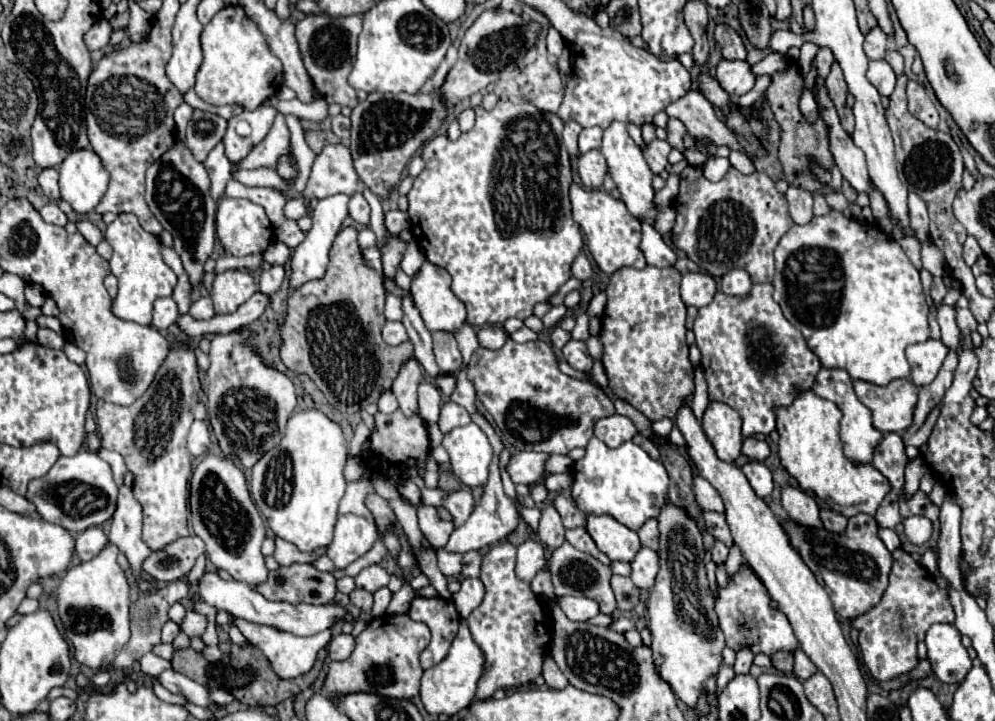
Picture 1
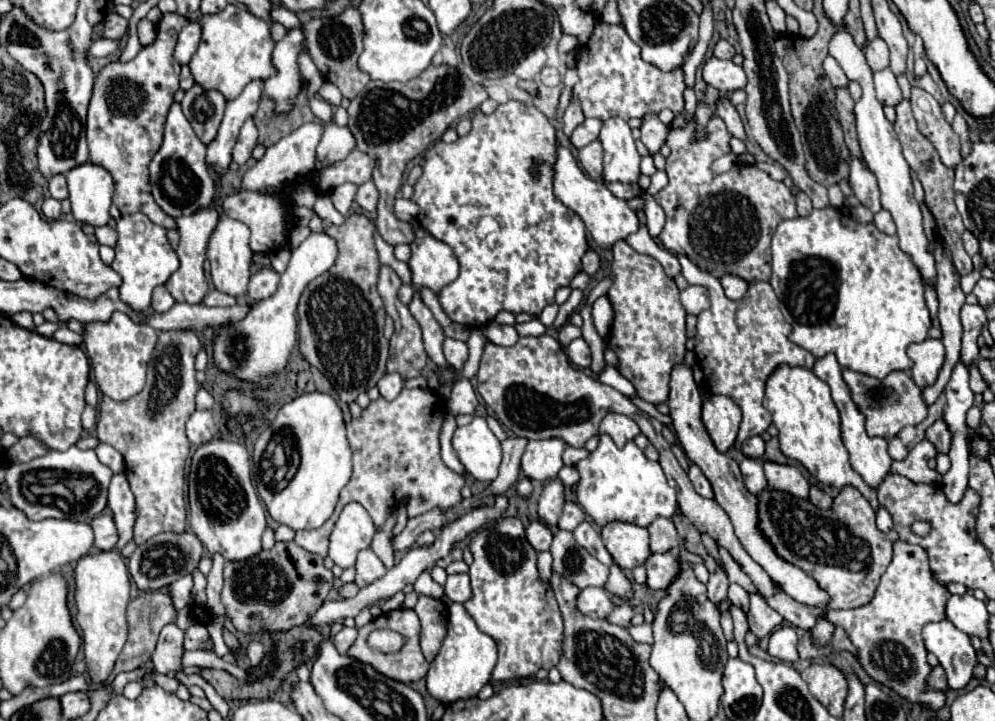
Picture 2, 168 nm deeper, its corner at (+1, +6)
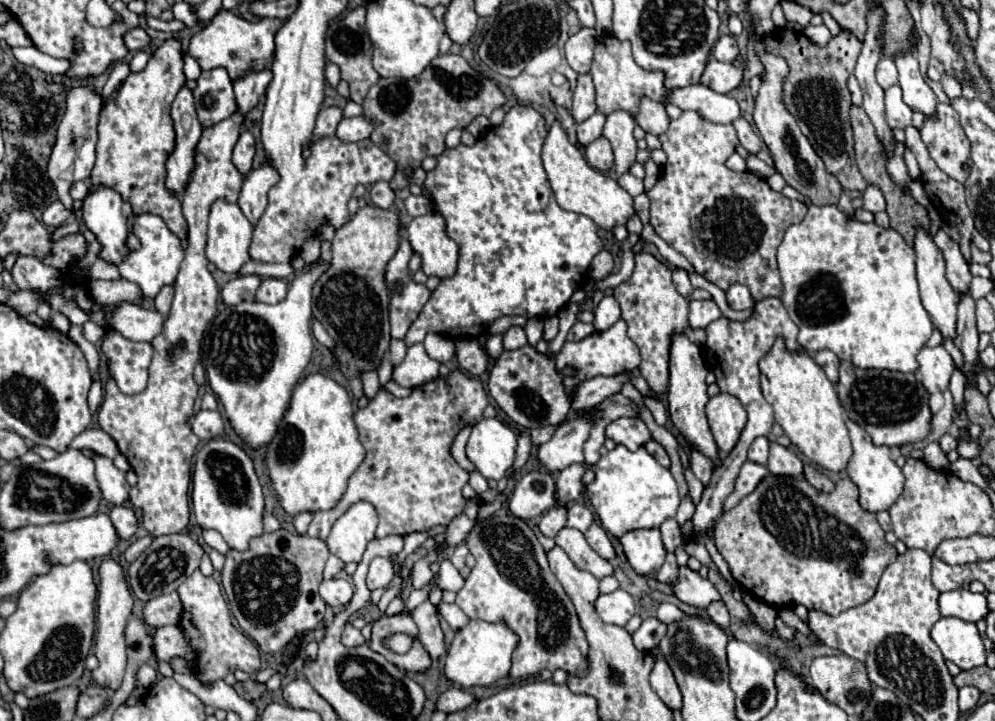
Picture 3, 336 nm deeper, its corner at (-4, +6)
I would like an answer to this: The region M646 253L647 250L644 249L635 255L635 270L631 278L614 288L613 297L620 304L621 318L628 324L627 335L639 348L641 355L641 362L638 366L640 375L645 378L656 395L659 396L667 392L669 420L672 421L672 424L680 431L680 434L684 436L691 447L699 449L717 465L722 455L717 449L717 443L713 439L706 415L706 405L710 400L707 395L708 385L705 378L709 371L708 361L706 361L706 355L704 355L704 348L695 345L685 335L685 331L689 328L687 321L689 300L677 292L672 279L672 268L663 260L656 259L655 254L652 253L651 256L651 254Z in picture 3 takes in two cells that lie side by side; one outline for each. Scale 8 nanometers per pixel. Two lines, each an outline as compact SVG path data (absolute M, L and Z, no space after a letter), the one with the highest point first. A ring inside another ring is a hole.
M644 249L635 255L635 270L631 278L614 288L613 297L620 304L621 318L628 324L627 335L639 348L640 375L659 396L668 390L671 336L684 333L689 328L689 300L677 292L672 268L663 260L656 259L655 254L646 253Z
M675 333L671 336L669 357L669 383L667 392L667 404L669 420L684 436L687 443L699 449L711 458L715 465L719 464L721 453L717 449L717 443L713 439L706 415L706 405L710 397L707 395L706 376L709 371L708 361L704 355L704 348L695 345L684 333Z

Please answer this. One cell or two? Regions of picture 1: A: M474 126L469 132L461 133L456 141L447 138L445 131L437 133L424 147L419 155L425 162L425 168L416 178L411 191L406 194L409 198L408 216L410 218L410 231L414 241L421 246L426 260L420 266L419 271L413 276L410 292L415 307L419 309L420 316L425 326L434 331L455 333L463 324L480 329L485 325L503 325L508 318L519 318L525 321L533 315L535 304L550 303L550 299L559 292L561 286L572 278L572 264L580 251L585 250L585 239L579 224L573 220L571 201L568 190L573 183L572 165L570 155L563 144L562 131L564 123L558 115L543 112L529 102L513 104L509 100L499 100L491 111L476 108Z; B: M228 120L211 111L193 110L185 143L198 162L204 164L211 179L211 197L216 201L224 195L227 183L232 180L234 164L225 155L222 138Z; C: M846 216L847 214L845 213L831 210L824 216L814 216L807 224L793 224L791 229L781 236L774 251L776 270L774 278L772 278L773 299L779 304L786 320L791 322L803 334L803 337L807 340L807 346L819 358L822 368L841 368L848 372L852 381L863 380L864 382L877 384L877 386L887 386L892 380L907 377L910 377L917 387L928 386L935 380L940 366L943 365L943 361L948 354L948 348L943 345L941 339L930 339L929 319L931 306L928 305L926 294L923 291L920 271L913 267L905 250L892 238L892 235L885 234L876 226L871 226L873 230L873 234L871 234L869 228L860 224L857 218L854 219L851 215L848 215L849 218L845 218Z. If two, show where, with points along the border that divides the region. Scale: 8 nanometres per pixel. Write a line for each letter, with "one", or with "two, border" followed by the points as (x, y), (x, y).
A: two, border (426, 259), (436, 265), (440, 265), (451, 277), (450, 290), (464, 306), (466, 323)
B: two, border (221, 141), (210, 150), (203, 162)
C: two, border (929, 339), (910, 344), (905, 349), (905, 356), (911, 369), (910, 376)

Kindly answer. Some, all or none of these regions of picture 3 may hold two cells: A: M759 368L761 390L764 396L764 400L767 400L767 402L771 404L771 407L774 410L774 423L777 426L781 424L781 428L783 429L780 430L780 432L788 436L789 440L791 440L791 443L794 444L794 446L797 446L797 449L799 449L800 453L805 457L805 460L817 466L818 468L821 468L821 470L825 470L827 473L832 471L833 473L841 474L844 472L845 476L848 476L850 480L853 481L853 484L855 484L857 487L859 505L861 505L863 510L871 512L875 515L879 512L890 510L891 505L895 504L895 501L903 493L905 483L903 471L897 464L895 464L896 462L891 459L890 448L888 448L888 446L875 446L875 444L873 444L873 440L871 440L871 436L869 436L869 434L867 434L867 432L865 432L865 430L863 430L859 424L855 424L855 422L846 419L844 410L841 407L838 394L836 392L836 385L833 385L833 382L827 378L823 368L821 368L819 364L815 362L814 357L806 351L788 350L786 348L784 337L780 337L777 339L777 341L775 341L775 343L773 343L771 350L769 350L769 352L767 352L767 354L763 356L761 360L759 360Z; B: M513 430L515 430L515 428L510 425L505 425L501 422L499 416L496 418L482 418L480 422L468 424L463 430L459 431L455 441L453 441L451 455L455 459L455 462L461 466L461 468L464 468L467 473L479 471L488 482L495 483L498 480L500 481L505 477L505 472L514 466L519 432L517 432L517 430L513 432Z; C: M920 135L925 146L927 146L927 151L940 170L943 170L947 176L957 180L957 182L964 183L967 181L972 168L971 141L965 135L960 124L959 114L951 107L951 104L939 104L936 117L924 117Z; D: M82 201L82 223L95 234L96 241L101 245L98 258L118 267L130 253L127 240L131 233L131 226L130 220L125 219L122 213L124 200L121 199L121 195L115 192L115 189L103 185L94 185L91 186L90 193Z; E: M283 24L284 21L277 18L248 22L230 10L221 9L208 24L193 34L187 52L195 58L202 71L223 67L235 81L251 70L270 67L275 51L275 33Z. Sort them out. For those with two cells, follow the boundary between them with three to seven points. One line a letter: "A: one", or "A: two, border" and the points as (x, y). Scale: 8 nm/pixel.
A: two, border (846, 419), (845, 425), (852, 447), (852, 454), (846, 463), (844, 472)
B: two, border (471, 424), (470, 433), (465, 444), (465, 455), (475, 466), (476, 470)
C: one
D: one
E: one

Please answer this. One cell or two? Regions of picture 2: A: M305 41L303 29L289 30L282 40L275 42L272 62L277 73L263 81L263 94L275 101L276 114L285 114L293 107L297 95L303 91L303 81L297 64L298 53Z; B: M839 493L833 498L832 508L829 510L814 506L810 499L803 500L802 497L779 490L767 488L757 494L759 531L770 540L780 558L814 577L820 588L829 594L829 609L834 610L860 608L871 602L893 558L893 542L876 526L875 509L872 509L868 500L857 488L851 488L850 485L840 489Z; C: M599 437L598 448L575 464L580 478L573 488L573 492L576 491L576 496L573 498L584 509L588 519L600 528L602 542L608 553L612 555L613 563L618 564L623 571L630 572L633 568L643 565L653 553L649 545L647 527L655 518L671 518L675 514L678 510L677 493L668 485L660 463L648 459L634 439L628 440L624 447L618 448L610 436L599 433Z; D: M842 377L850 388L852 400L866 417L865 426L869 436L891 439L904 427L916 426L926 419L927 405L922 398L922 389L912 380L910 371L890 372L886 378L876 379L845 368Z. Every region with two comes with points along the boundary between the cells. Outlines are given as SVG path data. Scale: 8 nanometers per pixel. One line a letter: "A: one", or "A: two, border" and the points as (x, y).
A: one
B: one
C: two, border (599, 527), (612, 520), (628, 521), (646, 527)
D: one

